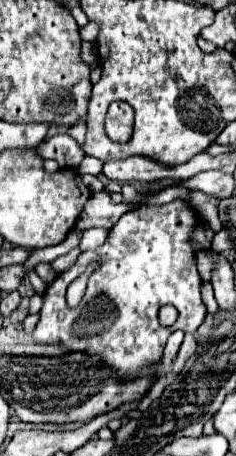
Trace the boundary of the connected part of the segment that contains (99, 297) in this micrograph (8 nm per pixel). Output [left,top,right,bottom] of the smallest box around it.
[33,201,207,375]

